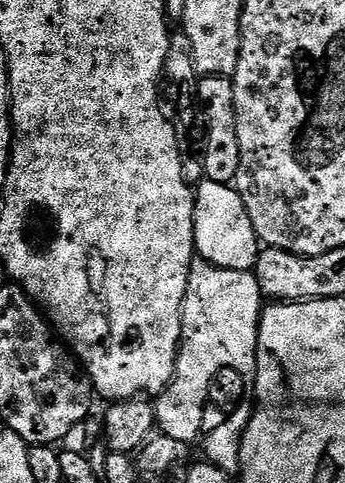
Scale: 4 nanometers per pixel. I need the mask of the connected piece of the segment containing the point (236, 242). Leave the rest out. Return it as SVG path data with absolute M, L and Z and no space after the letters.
M205 180L197 183L194 196L194 248L197 257L213 266L236 270L253 263L260 253L260 243L248 220L248 208L233 185L225 186Z

